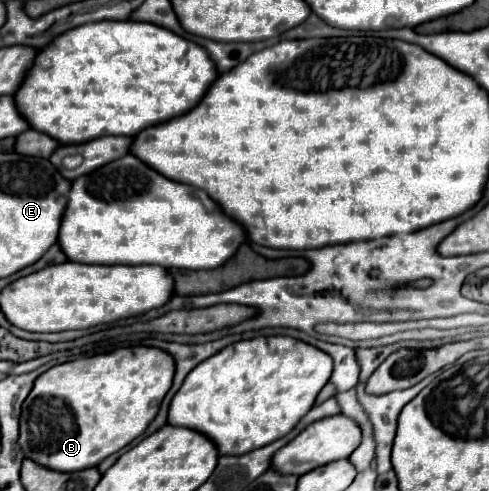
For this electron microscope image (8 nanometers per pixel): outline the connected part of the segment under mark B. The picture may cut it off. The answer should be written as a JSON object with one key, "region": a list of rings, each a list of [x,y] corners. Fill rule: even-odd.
{"region":[[[146,346],[120,348],[108,354],[78,358],[52,366],[36,378],[32,392],[22,404],[18,446],[24,458],[30,458],[54,472],[78,472],[98,466],[104,458],[130,444],[148,428],[160,408],[162,398],[172,386],[172,376],[174,360],[170,360],[170,354]]]}

